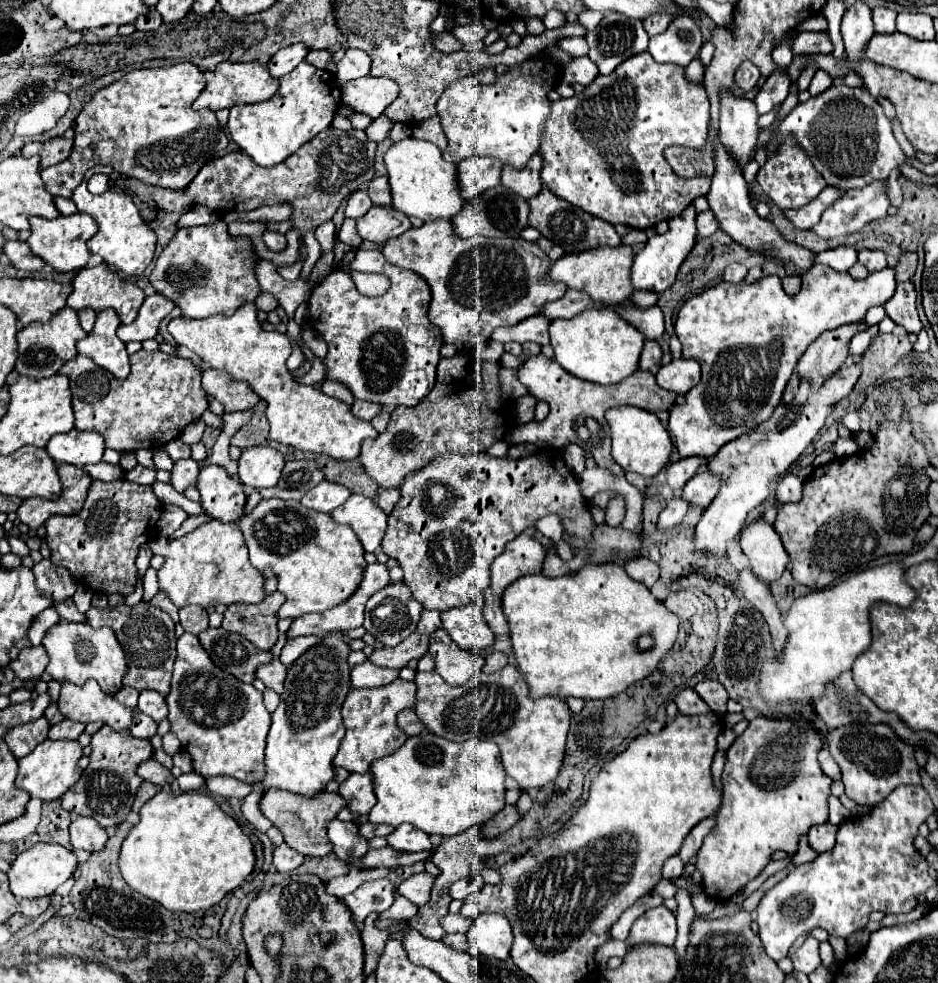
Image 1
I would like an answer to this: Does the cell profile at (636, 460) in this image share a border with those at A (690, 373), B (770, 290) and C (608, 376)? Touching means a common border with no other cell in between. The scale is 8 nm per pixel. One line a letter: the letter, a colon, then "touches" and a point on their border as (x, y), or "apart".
A: apart
B: touches (671, 440)
C: apart

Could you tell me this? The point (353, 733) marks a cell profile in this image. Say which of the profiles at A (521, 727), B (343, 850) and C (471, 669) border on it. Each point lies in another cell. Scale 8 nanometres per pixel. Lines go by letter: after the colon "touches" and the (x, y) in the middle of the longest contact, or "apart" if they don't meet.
A: touches (415, 694)
B: apart
C: apart

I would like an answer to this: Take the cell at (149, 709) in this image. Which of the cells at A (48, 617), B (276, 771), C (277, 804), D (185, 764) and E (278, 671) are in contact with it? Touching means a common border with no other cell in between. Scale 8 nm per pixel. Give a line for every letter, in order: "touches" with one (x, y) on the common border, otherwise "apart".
A: apart
B: apart
C: apart
D: apart
E: apart

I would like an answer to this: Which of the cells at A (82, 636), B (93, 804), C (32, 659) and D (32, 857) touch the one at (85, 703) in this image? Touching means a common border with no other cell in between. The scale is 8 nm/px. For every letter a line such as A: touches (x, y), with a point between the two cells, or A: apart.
A: touches (86, 681)
B: touches (115, 729)
C: apart
D: apart

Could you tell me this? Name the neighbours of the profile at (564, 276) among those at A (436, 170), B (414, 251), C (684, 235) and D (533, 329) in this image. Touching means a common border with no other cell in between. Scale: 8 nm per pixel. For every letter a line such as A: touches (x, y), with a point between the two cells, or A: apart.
A: apart
B: touches (555, 280)
C: touches (631, 271)
D: apart

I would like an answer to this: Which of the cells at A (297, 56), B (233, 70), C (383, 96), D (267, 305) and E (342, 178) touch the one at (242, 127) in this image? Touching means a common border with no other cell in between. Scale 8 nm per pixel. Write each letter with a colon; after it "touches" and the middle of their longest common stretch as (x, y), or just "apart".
A: touches (291, 70)
B: touches (259, 101)
C: touches (341, 94)
D: apart
E: touches (285, 158)

